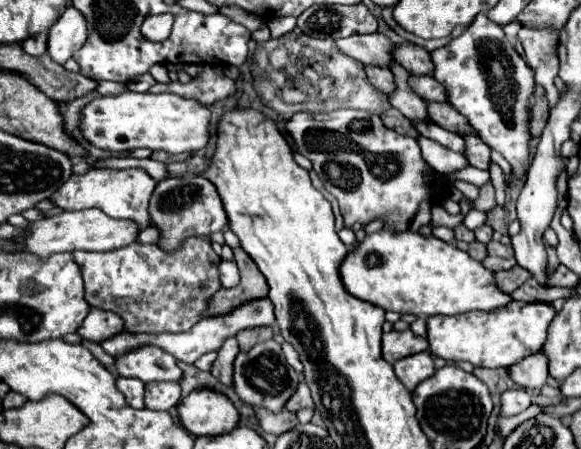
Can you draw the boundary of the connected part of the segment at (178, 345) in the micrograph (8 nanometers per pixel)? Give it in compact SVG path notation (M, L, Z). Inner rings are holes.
M254 298L254 300L248 300L248 302L240 304L240 306L236 306L228 314L206 316L186 332L178 332L178 334L130 334L130 332L122 332L122 334L116 334L116 336L104 340L102 348L110 356L118 356L118 352L126 352L126 348L138 348L142 344L154 344L154 346L160 346L162 350L174 354L176 360L182 360L186 364L194 364L202 354L218 350L224 344L224 340L236 336L240 330L260 328L260 326L274 326L274 324L276 324L274 304L270 302L270 298Z

